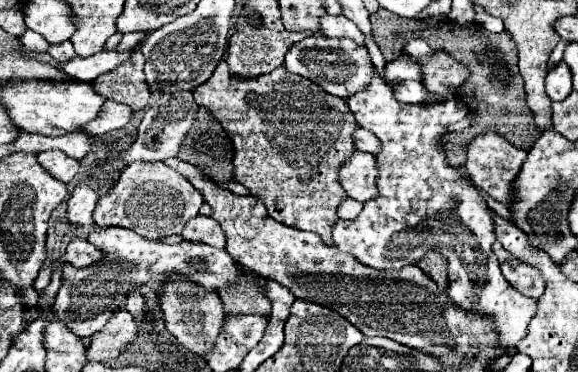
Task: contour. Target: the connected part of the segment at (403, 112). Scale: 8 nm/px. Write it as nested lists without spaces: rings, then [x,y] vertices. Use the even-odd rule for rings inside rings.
[[[374,68],[370,87],[352,95],[348,99],[350,111],[356,117],[356,123],[368,131],[372,131],[382,141],[382,151],[376,155],[376,163],[380,167],[380,195],[372,201],[364,203],[362,213],[354,221],[338,221],[334,227],[334,245],[354,255],[360,263],[374,269],[402,269],[408,263],[416,263],[428,251],[438,251],[448,259],[448,291],[446,295],[454,303],[464,303],[464,311],[476,313],[494,325],[498,335],[498,347],[508,349],[526,337],[526,327],[536,311],[536,301],[518,293],[500,273],[498,259],[492,251],[494,243],[494,211],[488,207],[486,199],[472,185],[470,177],[460,173],[460,167],[452,167],[446,161],[444,135],[448,135],[448,119],[464,119],[468,117],[468,109],[460,105],[456,99],[442,103],[426,103],[426,105],[408,105],[394,99],[390,86],[378,75]]]

